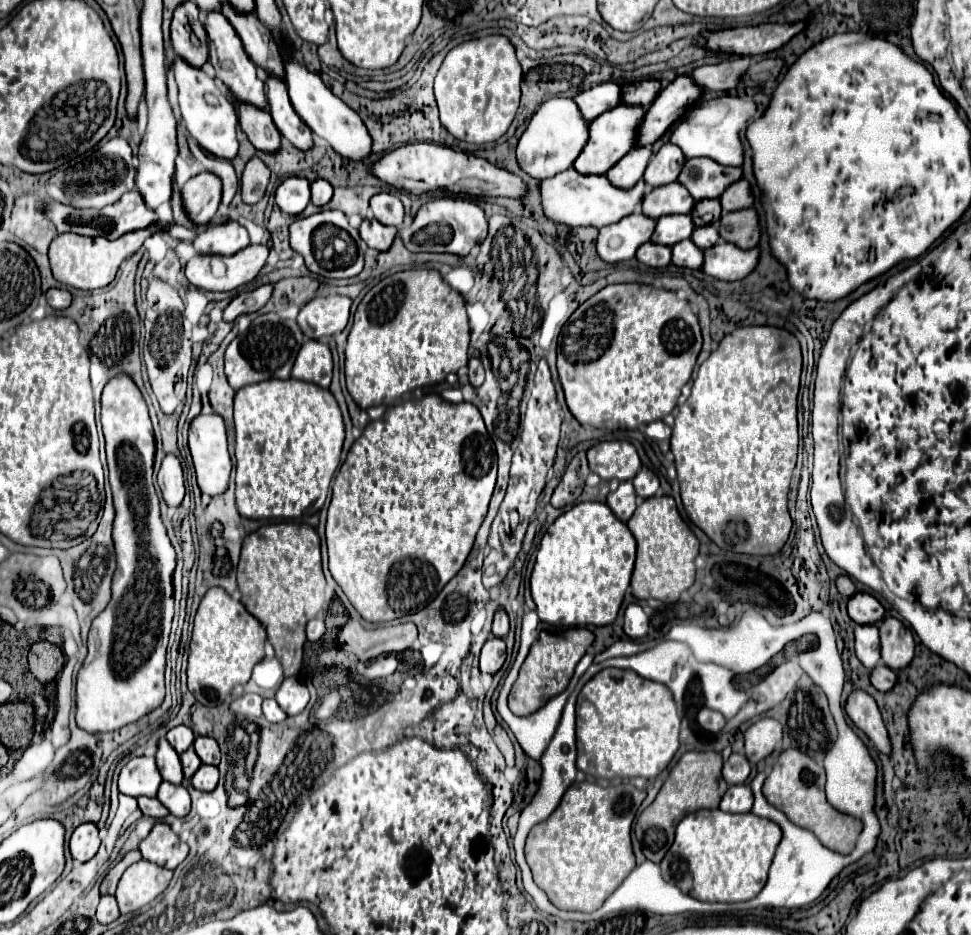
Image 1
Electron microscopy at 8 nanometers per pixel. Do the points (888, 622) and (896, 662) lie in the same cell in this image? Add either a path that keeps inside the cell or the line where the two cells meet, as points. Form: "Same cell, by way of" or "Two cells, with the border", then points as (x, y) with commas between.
Same cell, by way of (895, 633)

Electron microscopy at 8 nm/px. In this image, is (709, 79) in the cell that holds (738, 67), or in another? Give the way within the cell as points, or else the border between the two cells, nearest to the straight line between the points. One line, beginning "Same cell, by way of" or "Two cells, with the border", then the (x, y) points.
Same cell, by way of (723, 73)

